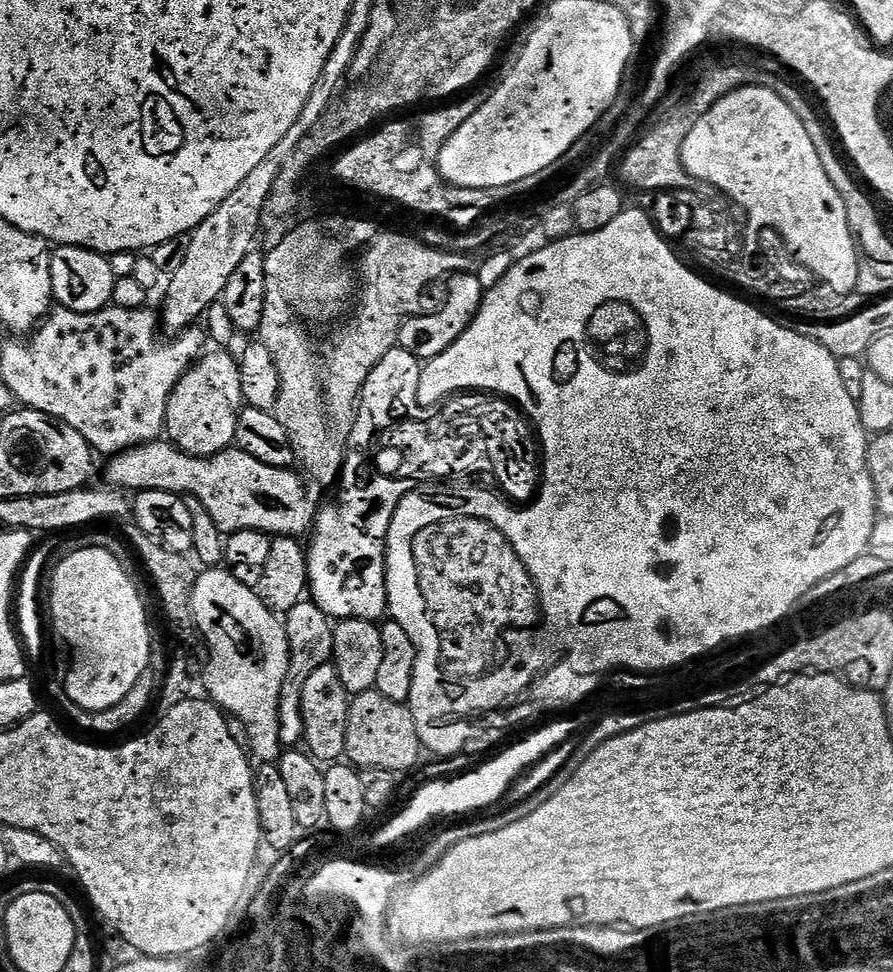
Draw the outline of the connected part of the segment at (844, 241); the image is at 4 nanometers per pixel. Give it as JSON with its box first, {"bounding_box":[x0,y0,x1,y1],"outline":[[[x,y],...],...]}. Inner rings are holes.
{"bounding_box":[682,86,860,292],"outline":[[[745,86],[721,95],[717,100],[720,101],[701,115],[690,138],[686,138],[682,148],[684,169],[690,175],[696,172],[696,176],[704,176],[704,180],[716,180],[716,184],[728,188],[732,196],[740,196],[740,200],[752,208],[756,220],[776,224],[776,228],[788,236],[788,244],[800,252],[800,260],[804,260],[808,268],[816,268],[824,280],[832,280],[840,292],[848,292],[852,284],[858,284],[860,265],[860,254],[850,230],[850,209],[842,194],[838,194],[834,182],[830,182],[826,166],[822,166],[822,158],[818,158],[818,150],[814,148],[802,118],[786,106],[773,88]]]}

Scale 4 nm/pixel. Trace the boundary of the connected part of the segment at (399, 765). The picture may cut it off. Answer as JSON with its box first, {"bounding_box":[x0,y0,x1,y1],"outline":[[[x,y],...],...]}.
{"bounding_box":[346,690,422,774],"outline":[[[375,690],[371,692],[357,692],[351,697],[350,726],[346,738],[348,747],[346,756],[357,769],[381,768],[382,770],[394,770],[401,774],[407,773],[407,768],[412,768],[420,760],[422,753],[422,732],[419,732],[418,722],[412,716],[411,707],[390,702],[390,698],[383,696]]]}

